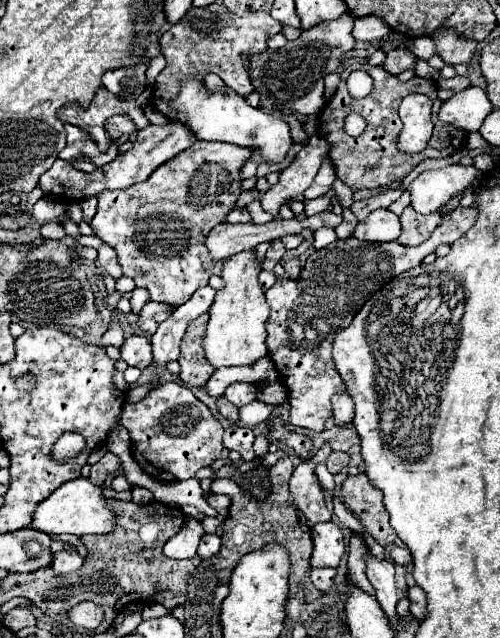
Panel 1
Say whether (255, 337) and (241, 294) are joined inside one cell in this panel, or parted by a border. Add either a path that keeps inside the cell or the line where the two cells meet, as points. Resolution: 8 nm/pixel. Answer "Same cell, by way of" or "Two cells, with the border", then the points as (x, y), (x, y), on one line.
Same cell, by way of (250, 316)

